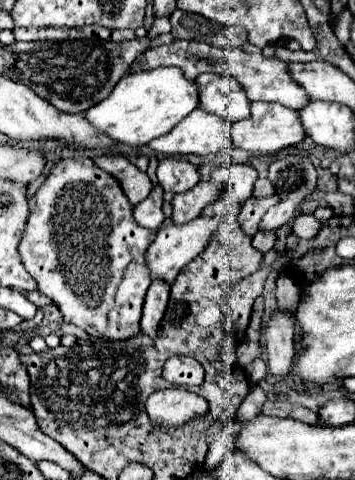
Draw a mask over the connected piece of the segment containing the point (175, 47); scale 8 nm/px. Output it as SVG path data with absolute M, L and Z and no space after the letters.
M173 40L171 44L163 44L157 48L149 48L145 52L141 52L135 58L135 66L131 68L131 72L143 72L143 70L153 70L159 66L175 66L183 72L183 76L187 80L193 80L195 76L203 74L203 72L217 72L217 74L225 74L235 78L241 88L245 90L245 94L251 100L263 100L263 102L279 102L287 108L303 108L303 104L307 104L307 94L287 76L287 66L283 60L277 58L265 58L263 54L247 54L231 48L211 48L205 42L197 42L197 40Z

